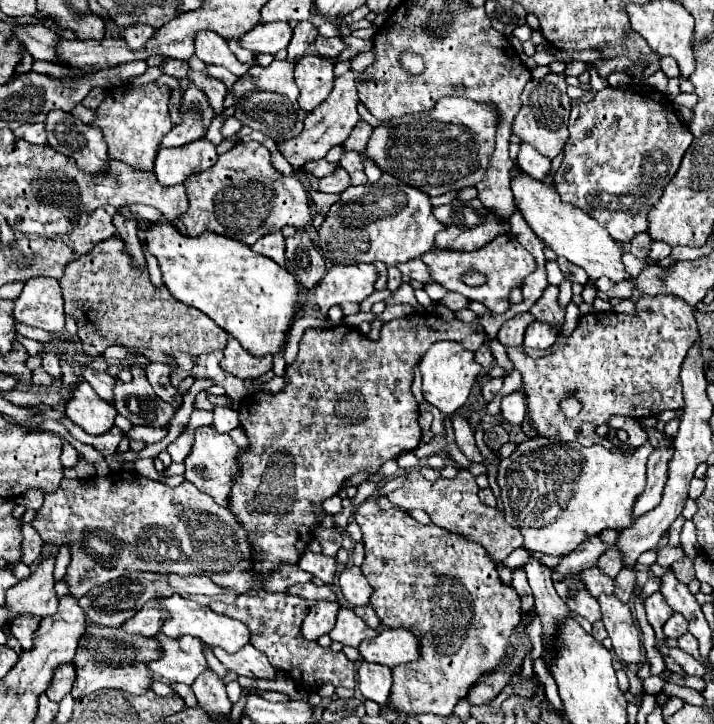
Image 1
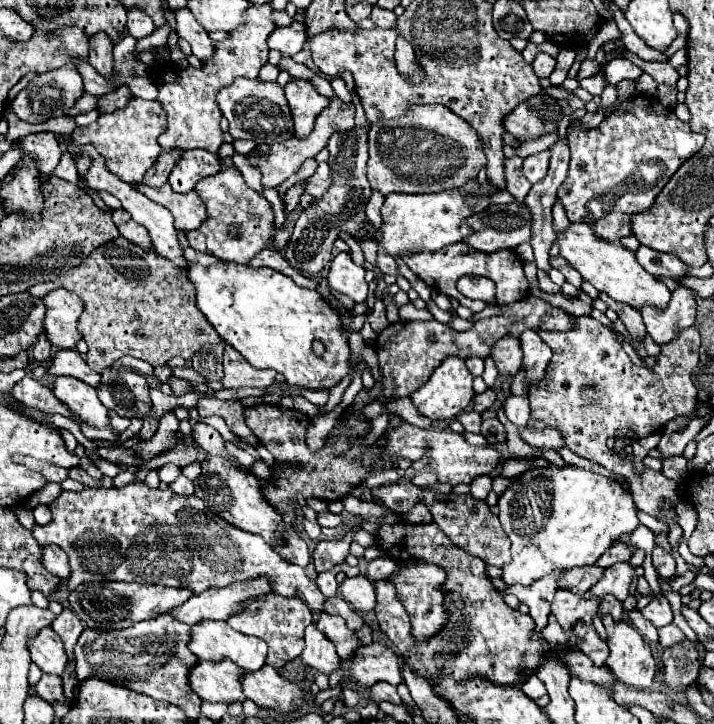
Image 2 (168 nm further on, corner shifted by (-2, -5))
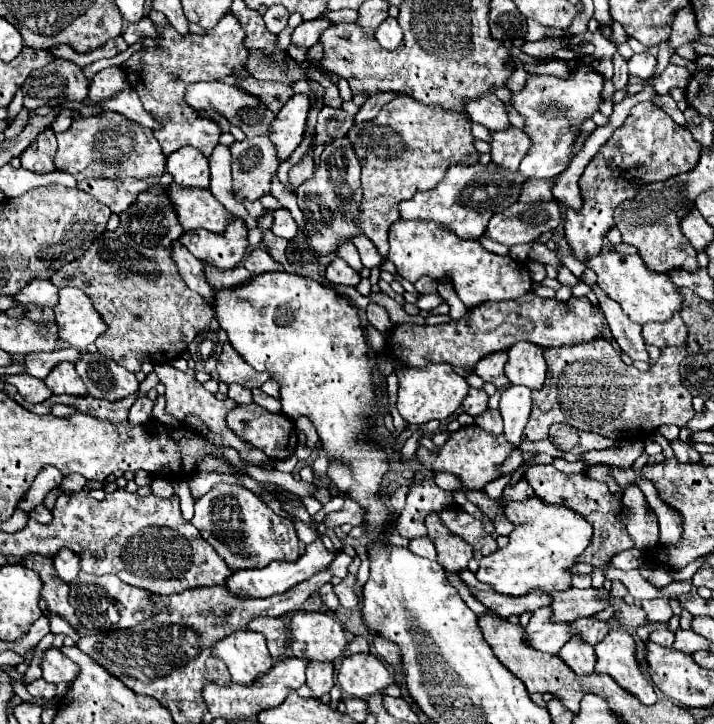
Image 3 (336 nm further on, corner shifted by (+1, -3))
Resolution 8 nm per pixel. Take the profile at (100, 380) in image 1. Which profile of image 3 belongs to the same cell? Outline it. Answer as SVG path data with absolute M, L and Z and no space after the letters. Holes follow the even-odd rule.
M54 349L54 351L46 351L46 353L28 353L26 355L26 369L30 375L44 379L58 363L70 361L76 363L80 357L80 351L76 349Z

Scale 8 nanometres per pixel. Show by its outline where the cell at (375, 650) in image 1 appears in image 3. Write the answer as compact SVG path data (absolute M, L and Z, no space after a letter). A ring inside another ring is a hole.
M354 653L342 659L342 667L338 673L338 683L348 697L368 699L374 693L384 691L394 683L392 673L372 653Z

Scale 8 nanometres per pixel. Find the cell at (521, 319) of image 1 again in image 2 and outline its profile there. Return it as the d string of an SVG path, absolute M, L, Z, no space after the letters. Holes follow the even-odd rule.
M501 339L493 345L491 353L489 353L495 361L495 367L499 369L499 375L511 377L521 369L521 347L519 347L519 339Z

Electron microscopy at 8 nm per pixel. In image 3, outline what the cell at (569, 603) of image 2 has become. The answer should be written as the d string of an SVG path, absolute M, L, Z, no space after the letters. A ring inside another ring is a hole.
M544 605L532 613L530 623L526 625L524 639L538 651L558 655L562 645L572 637L570 623L554 621L550 607Z

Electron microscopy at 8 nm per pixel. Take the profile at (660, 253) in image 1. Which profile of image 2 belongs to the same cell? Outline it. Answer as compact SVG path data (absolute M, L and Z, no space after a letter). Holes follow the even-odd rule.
M639 245L635 251L635 257L641 267L645 267L649 273L659 275L659 277L671 277L671 279L685 279L689 275L689 269L681 259L675 255L665 255L659 251L653 251L645 245Z

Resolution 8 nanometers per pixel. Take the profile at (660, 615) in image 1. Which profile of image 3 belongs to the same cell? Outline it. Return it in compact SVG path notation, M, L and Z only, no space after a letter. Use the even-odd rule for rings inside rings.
M650 599L650 601L642 601L642 609L646 611L648 621L670 621L672 617L672 609L668 605L666 599Z

